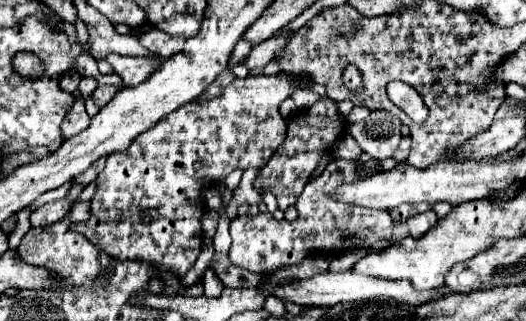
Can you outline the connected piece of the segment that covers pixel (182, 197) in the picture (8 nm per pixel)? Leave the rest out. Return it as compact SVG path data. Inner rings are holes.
M289 74L235 78L221 92L221 96L209 100L207 104L189 102L173 110L173 114L161 118L157 126L145 134L139 134L131 142L129 150L113 152L107 156L107 164L95 180L97 190L91 198L89 220L73 222L71 230L83 234L93 246L117 260L149 262L155 270L185 276L193 268L203 246L203 190L221 184L233 170L259 170L267 164L277 146L281 146L285 140L287 122L279 114L279 104L291 96L293 88L297 88L293 78L295 76Z

